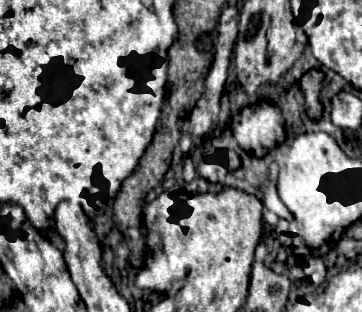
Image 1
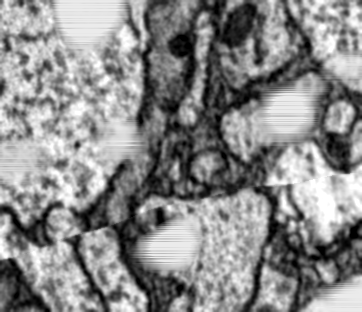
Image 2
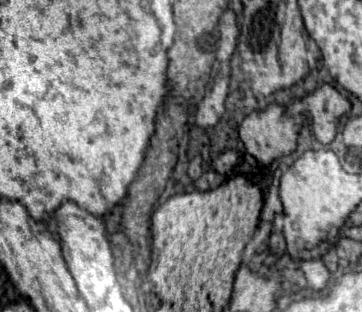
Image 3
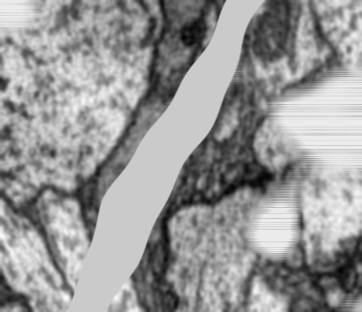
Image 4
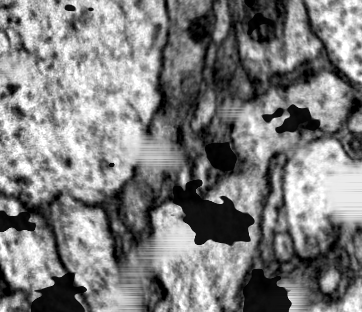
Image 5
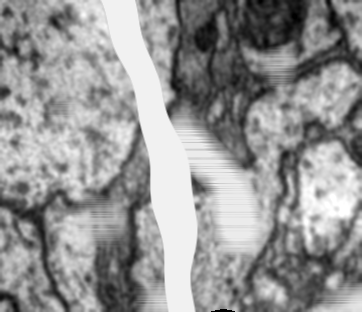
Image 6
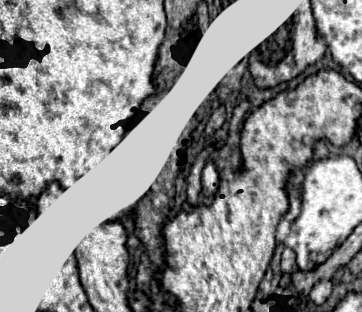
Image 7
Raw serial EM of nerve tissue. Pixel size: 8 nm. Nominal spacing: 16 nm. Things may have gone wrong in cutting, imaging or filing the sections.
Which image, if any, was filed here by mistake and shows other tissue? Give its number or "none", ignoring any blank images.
none

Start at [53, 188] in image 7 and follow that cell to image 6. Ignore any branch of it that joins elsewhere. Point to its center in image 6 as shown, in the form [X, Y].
[72, 253]

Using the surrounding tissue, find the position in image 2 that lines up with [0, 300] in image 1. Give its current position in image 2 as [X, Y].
[7, 290]

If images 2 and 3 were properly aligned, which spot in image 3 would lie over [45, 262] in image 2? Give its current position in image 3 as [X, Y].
[32, 262]

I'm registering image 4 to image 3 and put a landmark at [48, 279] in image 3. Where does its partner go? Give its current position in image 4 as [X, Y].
[41, 278]

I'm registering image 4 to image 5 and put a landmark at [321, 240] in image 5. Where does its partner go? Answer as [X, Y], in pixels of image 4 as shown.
[332, 262]

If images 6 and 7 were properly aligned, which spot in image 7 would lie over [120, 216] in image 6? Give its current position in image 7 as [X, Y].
[150, 231]

